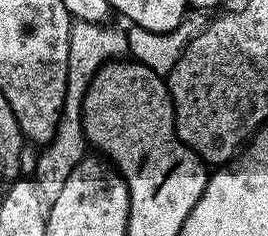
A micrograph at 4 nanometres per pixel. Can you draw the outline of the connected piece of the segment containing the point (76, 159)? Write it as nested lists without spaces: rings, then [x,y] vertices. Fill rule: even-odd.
[[[73,20],[70,35],[70,47],[67,49],[66,99],[56,133],[47,145],[39,150],[40,158],[36,161],[34,180],[45,202],[58,199],[58,191],[66,183],[66,178],[74,167],[86,156],[86,138],[84,135],[83,106],[85,92],[94,75],[107,64],[107,61],[123,58],[127,53],[128,39],[118,29],[106,23],[90,23]]]

